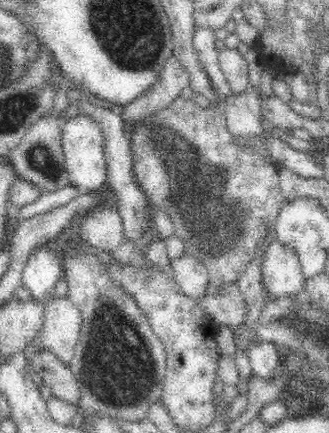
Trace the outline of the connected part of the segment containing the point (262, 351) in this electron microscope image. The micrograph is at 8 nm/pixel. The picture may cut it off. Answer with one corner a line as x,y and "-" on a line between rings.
258,342
249,347
251,374
264,380
278,375
281,363
281,353
272,342

